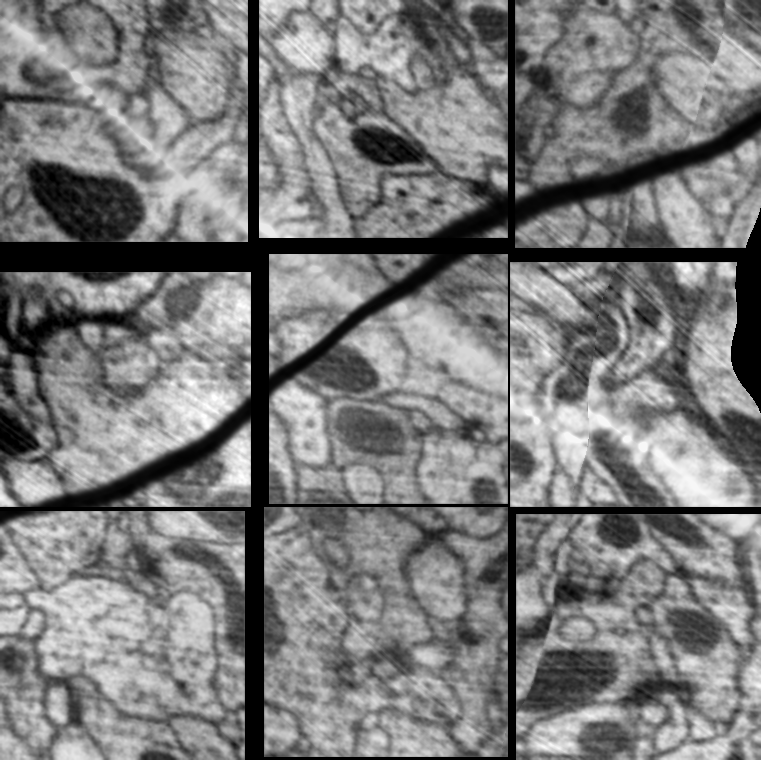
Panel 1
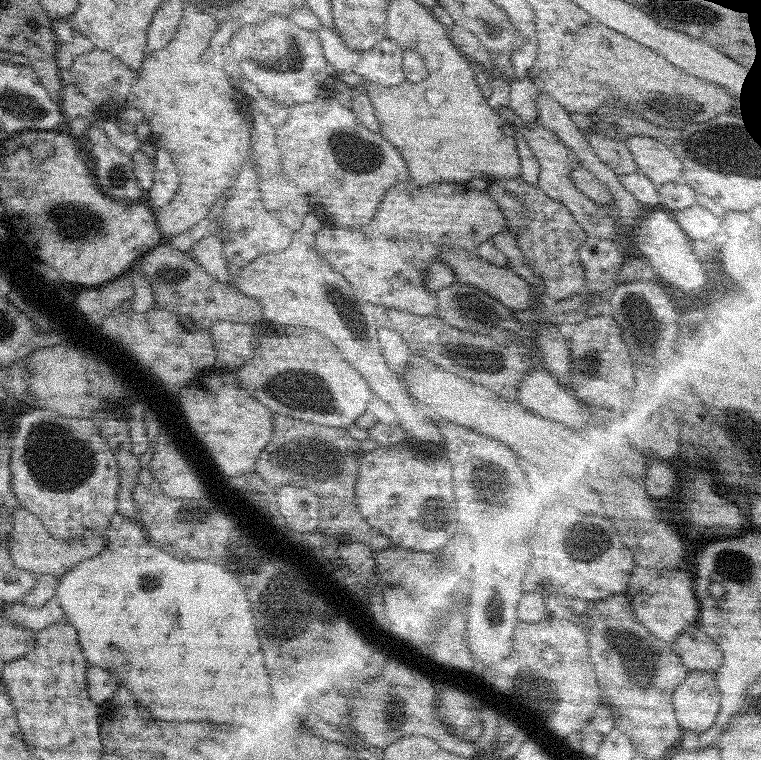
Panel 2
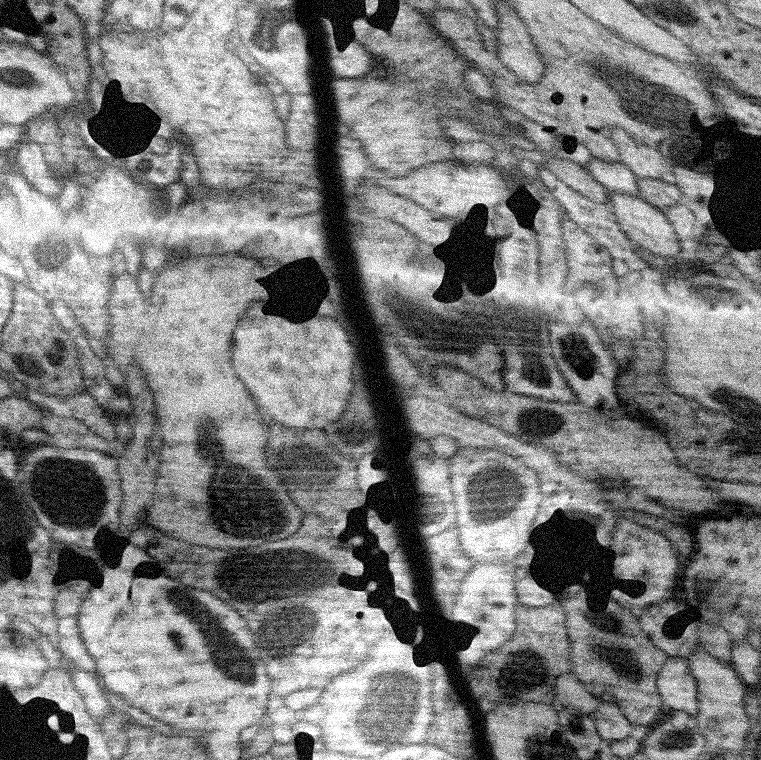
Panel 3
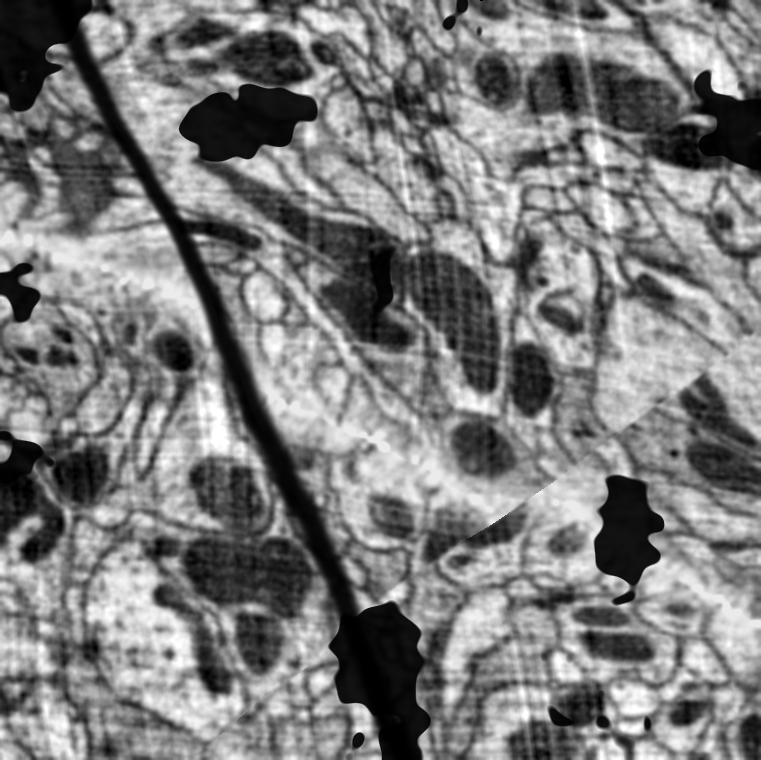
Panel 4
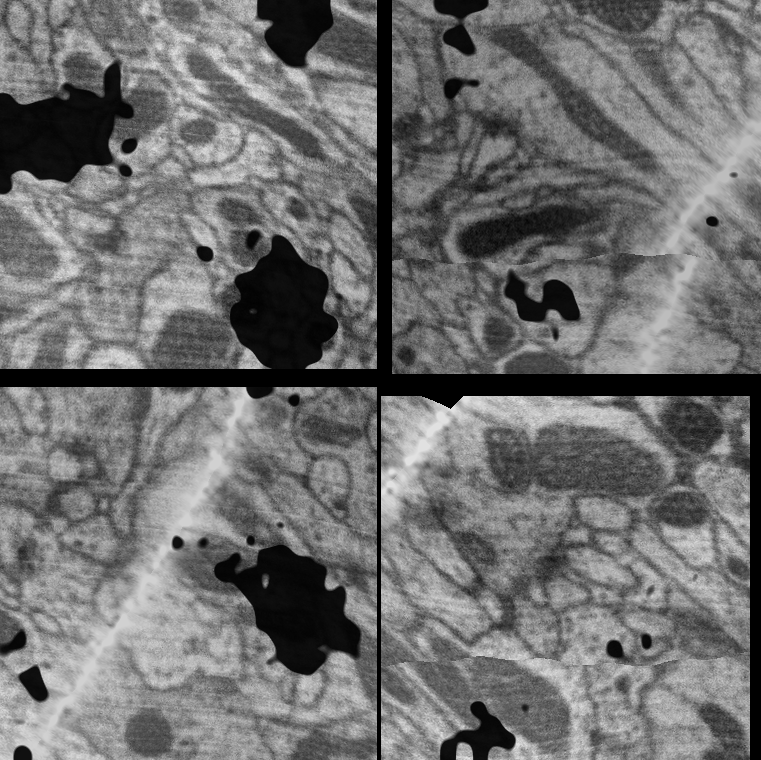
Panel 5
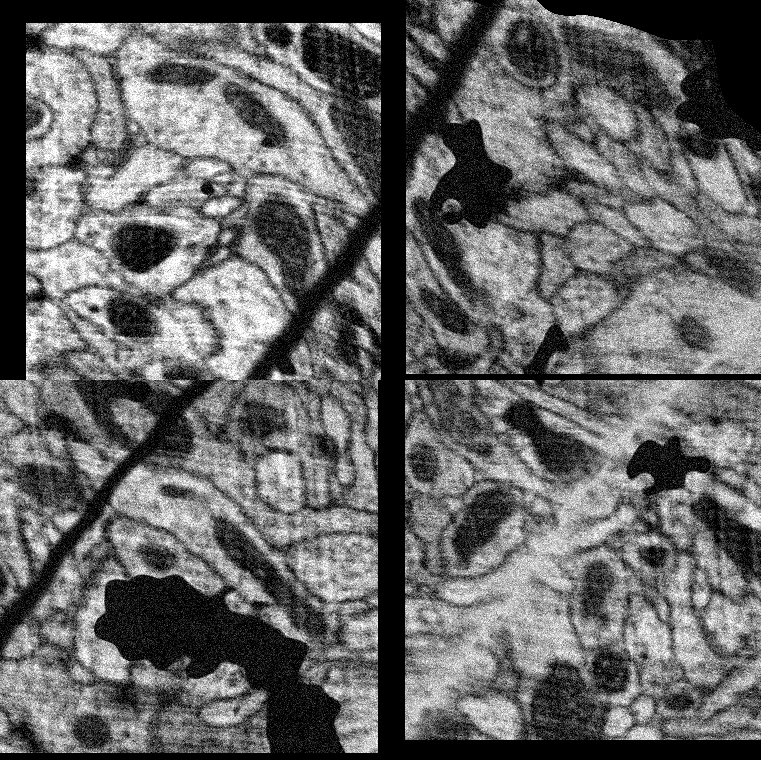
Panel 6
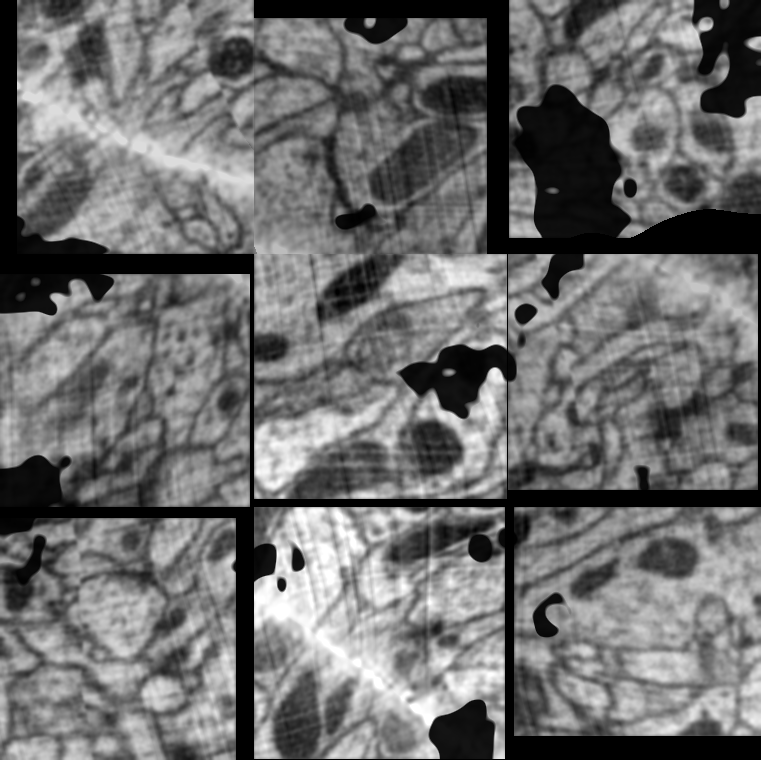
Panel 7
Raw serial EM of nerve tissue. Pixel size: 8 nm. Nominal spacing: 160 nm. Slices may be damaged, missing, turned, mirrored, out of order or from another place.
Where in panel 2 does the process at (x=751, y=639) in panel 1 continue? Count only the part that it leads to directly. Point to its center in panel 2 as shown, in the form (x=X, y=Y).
(x=664, y=599)

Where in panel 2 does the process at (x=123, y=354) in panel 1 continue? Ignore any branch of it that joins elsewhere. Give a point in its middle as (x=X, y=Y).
(x=98, y=304)

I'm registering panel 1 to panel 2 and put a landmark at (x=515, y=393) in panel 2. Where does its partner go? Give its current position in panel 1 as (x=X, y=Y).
(x=522, y=381)

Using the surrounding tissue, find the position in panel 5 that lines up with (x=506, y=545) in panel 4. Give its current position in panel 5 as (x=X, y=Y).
(x=163, y=123)

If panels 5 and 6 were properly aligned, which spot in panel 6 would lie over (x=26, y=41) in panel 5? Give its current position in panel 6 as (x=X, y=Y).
(x=351, y=442)

